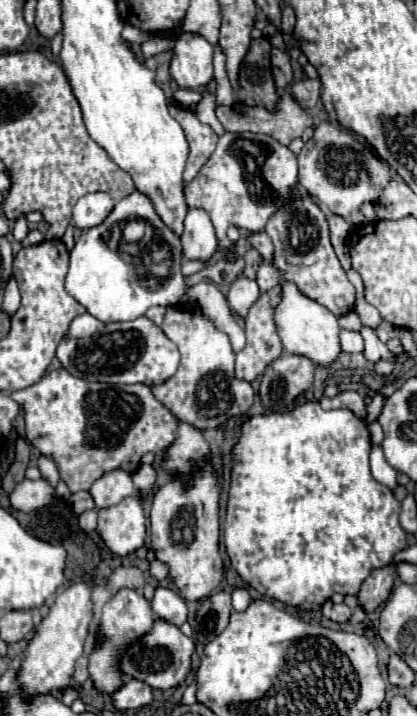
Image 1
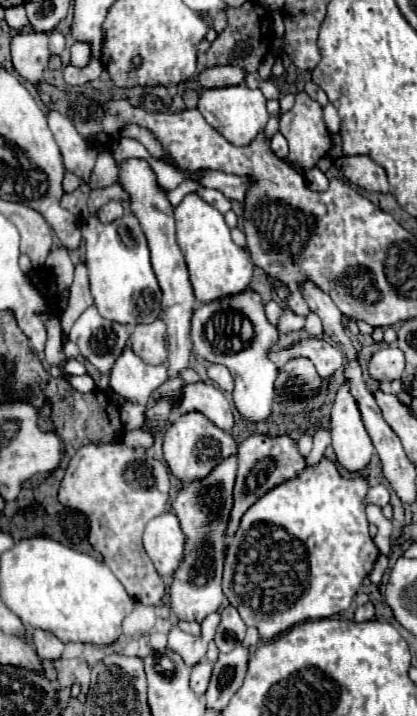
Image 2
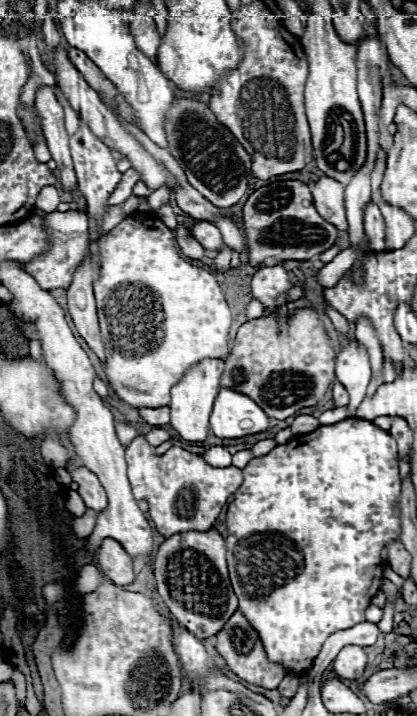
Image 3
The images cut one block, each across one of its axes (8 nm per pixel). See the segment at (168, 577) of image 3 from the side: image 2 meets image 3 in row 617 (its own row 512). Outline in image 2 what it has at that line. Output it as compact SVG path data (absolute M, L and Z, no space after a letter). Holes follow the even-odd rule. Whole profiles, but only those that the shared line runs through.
M236 456L222 460L212 472L202 480L182 482L172 510L184 530L184 558L176 568L170 584L170 604L172 612L182 620L202 622L208 614L216 612L222 604L222 566L228 546L228 514L232 512L234 502L234 480L236 480Z

